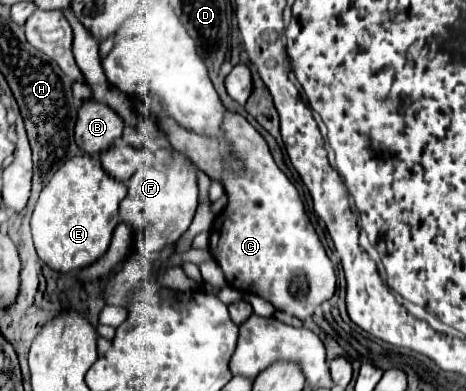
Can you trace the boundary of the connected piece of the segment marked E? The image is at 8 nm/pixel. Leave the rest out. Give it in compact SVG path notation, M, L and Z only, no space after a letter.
M99 156L69 158L41 190L31 216L31 234L39 258L53 270L69 272L99 260L111 242L119 222L117 210L127 194L125 182L109 176Z

